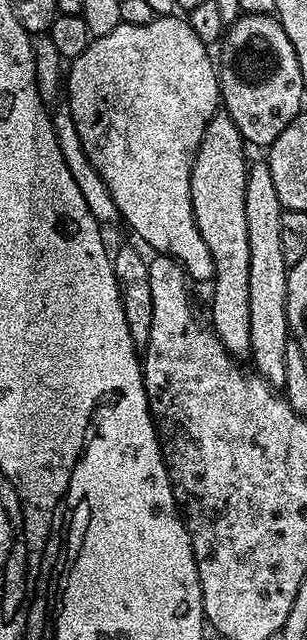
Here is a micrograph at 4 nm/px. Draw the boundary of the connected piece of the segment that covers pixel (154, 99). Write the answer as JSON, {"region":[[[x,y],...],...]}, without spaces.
{"region":[[[154,16],[147,24],[127,24],[122,22],[111,32],[102,38],[93,38],[89,46],[77,58],[72,59],[67,66],[67,94],[69,90],[69,99],[67,105],[71,116],[74,118],[74,128],[77,130],[77,136],[82,142],[82,150],[86,153],[87,160],[98,170],[102,177],[103,184],[107,186],[110,192],[110,198],[115,202],[115,206],[120,214],[120,221],[129,225],[147,245],[150,251],[159,254],[168,254],[170,258],[177,259],[185,267],[186,275],[197,282],[212,283],[215,272],[215,260],[203,244],[203,236],[197,227],[197,221],[193,215],[193,205],[189,195],[189,173],[193,167],[193,158],[197,154],[197,149],[201,147],[201,141],[205,135],[205,129],[214,114],[219,110],[219,87],[217,85],[217,66],[215,58],[209,55],[210,47],[189,27],[188,21],[184,17],[178,16]]]}

